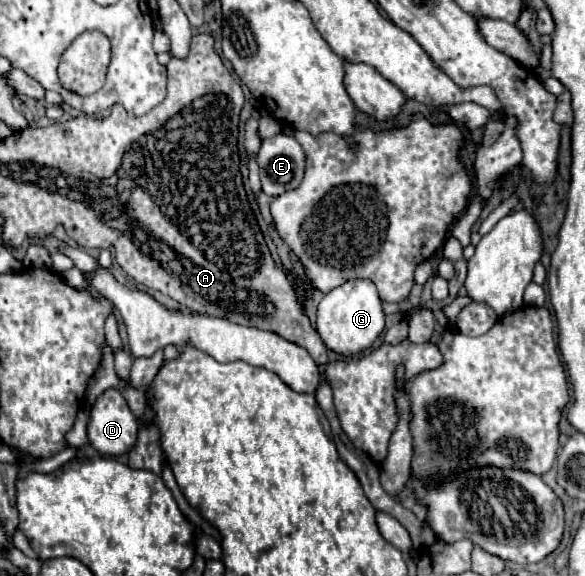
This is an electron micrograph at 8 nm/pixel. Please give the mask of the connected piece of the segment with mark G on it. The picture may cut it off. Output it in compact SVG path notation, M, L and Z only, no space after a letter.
M367 279L347 281L333 291L329 291L317 309L317 331L323 339L323 343L345 357L353 357L357 353L367 351L381 335L385 327L385 315L381 309L381 299L377 295L377 289Z

